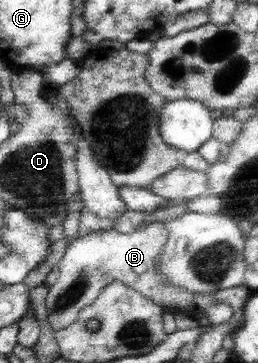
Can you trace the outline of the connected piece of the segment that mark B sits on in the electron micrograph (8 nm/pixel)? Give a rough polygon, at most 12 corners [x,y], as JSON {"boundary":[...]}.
{"boundary":[[163,221],[75,239],[46,296],[54,331],[113,281],[211,327],[232,317],[215,292],[156,277]]}

